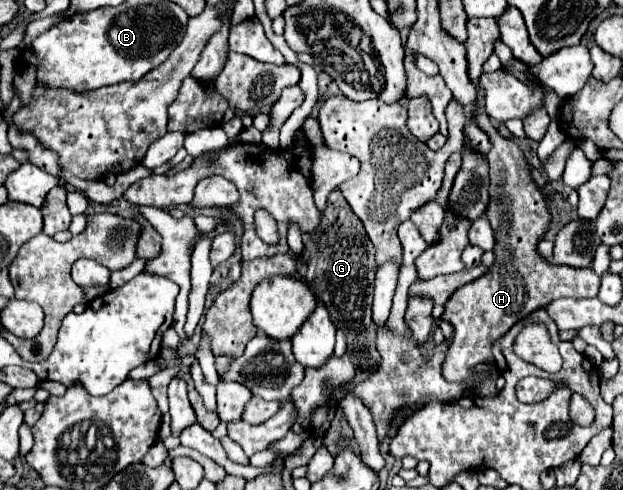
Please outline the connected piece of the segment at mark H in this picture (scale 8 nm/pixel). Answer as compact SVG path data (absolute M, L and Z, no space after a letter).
M468 18L468 40L464 42L468 52L468 76L478 90L474 124L488 134L492 144L486 156L490 176L490 202L484 216L494 230L496 260L488 268L488 272L480 276L480 280L460 286L448 298L448 304L444 304L442 318L454 326L454 338L442 366L442 376L448 382L472 380L470 368L480 362L492 362L492 344L534 310L550 304L556 298L594 298L600 288L600 276L592 268L548 264L548 260L538 254L538 242L552 222L546 196L540 186L534 184L530 164L524 158L522 150L512 140L500 136L498 130L490 124L490 118L484 112L484 92L480 92L482 64L492 54L494 42L498 38L500 32L492 18Z

